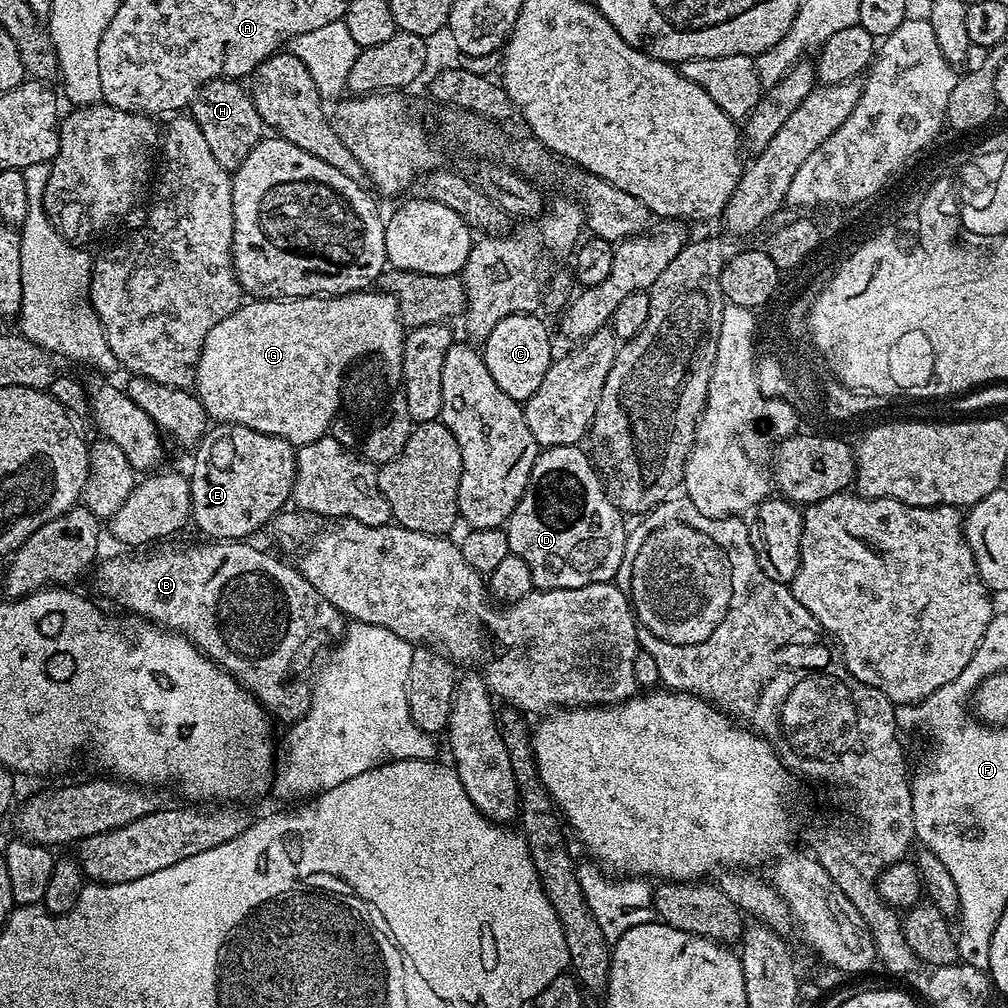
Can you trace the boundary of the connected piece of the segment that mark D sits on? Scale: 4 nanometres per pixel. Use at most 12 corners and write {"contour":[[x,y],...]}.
{"contour":[[580,444],[537,451],[506,525],[533,589],[617,579],[625,513]]}

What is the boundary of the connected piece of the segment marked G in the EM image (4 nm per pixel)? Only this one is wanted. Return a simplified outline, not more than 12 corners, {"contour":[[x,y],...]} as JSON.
{"contour":[[383,290],[252,298],[206,334],[213,421],[309,444],[340,368],[406,325]]}

